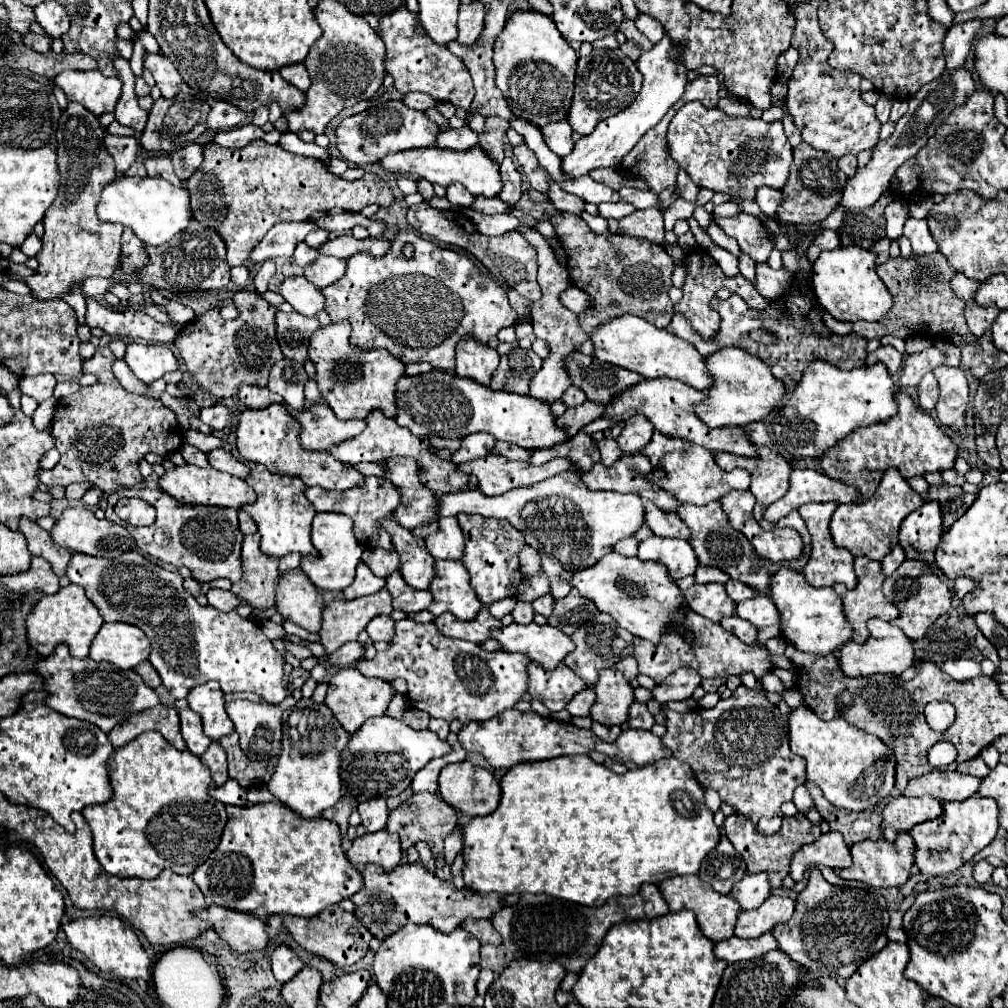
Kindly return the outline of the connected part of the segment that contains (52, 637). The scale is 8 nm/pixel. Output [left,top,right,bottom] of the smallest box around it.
[27,585,103,657]

